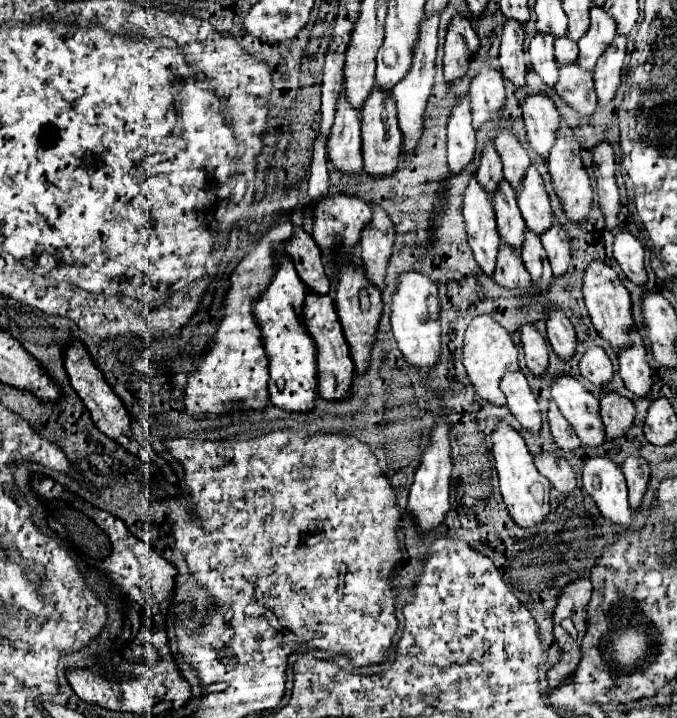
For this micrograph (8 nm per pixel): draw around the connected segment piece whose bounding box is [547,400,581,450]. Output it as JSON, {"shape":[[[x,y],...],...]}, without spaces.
{"shape":[[[549,400],[549,412],[547,412],[547,420],[551,426],[551,434],[557,442],[559,448],[563,450],[575,450],[581,446],[577,434],[573,432],[573,426],[563,418],[563,414],[559,412],[557,404],[553,404],[553,400]]]}

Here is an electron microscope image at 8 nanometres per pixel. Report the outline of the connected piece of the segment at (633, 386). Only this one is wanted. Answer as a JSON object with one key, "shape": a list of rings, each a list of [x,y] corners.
{"shape":[[[631,330],[627,332],[629,340],[631,340],[631,346],[629,348],[621,348],[619,350],[619,374],[625,382],[625,386],[637,394],[637,396],[645,396],[651,388],[651,368],[647,364],[647,358],[645,358],[645,346],[643,346],[643,340],[639,336],[639,332]]]}

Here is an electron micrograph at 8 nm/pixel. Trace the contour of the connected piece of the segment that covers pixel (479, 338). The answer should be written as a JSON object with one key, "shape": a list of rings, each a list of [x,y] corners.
{"shape":[[[475,316],[465,332],[465,346],[463,346],[463,364],[467,368],[469,380],[475,386],[477,394],[497,406],[505,404],[505,394],[499,388],[499,380],[505,372],[519,370],[517,364],[517,348],[509,336],[509,332],[495,322],[491,316]]]}

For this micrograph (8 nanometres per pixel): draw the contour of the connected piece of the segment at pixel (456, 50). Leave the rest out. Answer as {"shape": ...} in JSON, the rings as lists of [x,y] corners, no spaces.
{"shape":[[[455,14],[449,22],[447,36],[445,36],[445,80],[453,82],[463,78],[467,72],[467,62],[479,48],[479,38],[471,28],[471,20],[463,14]]]}

